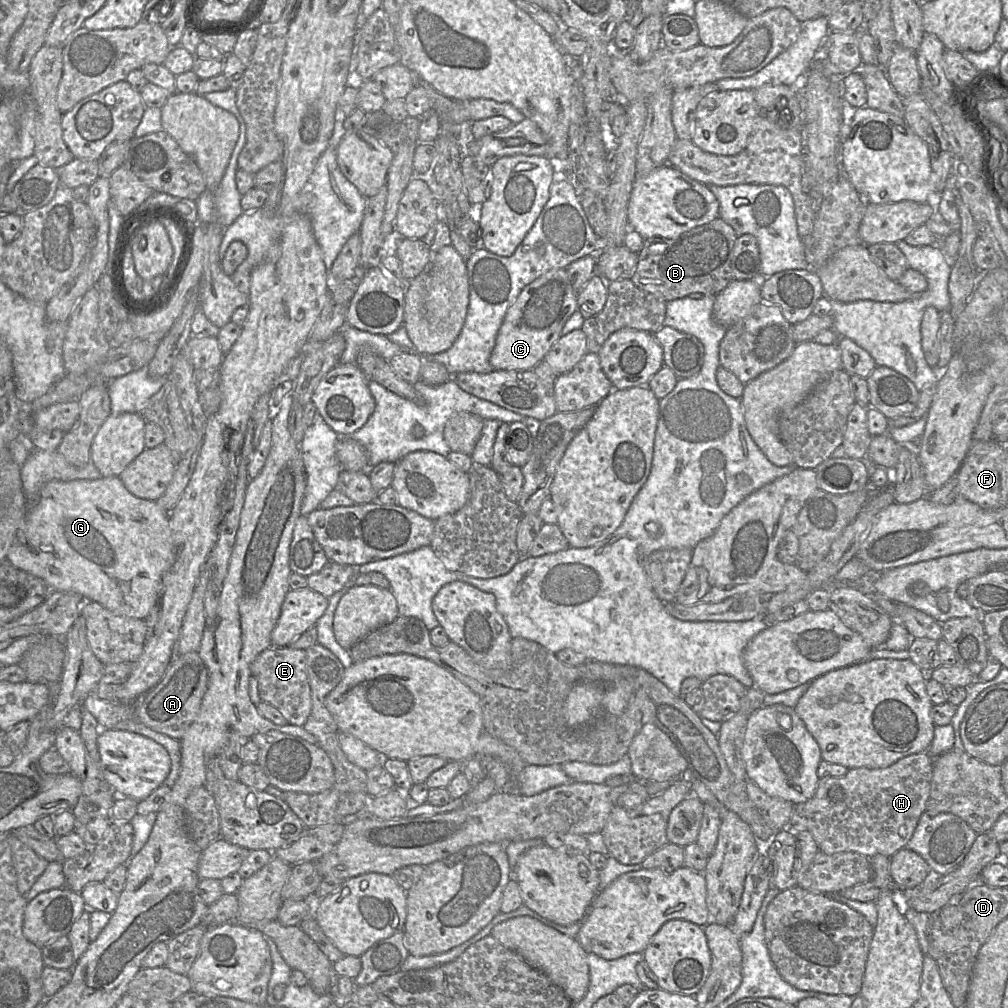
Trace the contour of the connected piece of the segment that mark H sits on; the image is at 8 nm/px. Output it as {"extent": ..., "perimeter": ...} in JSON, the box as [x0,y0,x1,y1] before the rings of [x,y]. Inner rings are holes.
{"extent":[786,752,933,858],"perimeter":[[[919,752],[899,759],[885,768],[852,768],[842,777],[819,779],[814,795],[795,805],[786,828],[804,829],[811,833],[819,851],[831,855],[856,852],[870,858],[876,854],[891,857],[911,839],[930,795],[933,760],[928,752]]]}

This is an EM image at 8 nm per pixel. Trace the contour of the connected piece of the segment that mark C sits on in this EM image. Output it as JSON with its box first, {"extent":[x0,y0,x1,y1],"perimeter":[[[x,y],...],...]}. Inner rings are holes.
{"extent":[489,268,577,370],"perimeter":[[[564,268],[550,270],[525,286],[508,308],[497,333],[489,358],[493,370],[534,369],[560,338],[564,324],[577,310],[577,297]]]}

